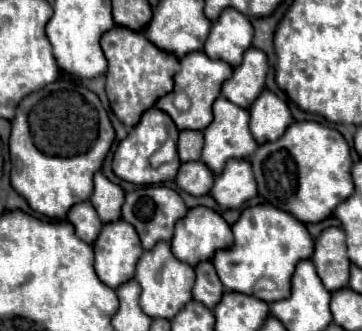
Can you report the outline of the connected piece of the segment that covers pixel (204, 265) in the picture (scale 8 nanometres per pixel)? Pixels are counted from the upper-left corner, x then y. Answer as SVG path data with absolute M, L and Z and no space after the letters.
M200 262L194 270L196 270L196 282L192 288L192 296L196 302L200 302L212 310L220 302L220 298L224 294L224 286L222 286L212 262Z

